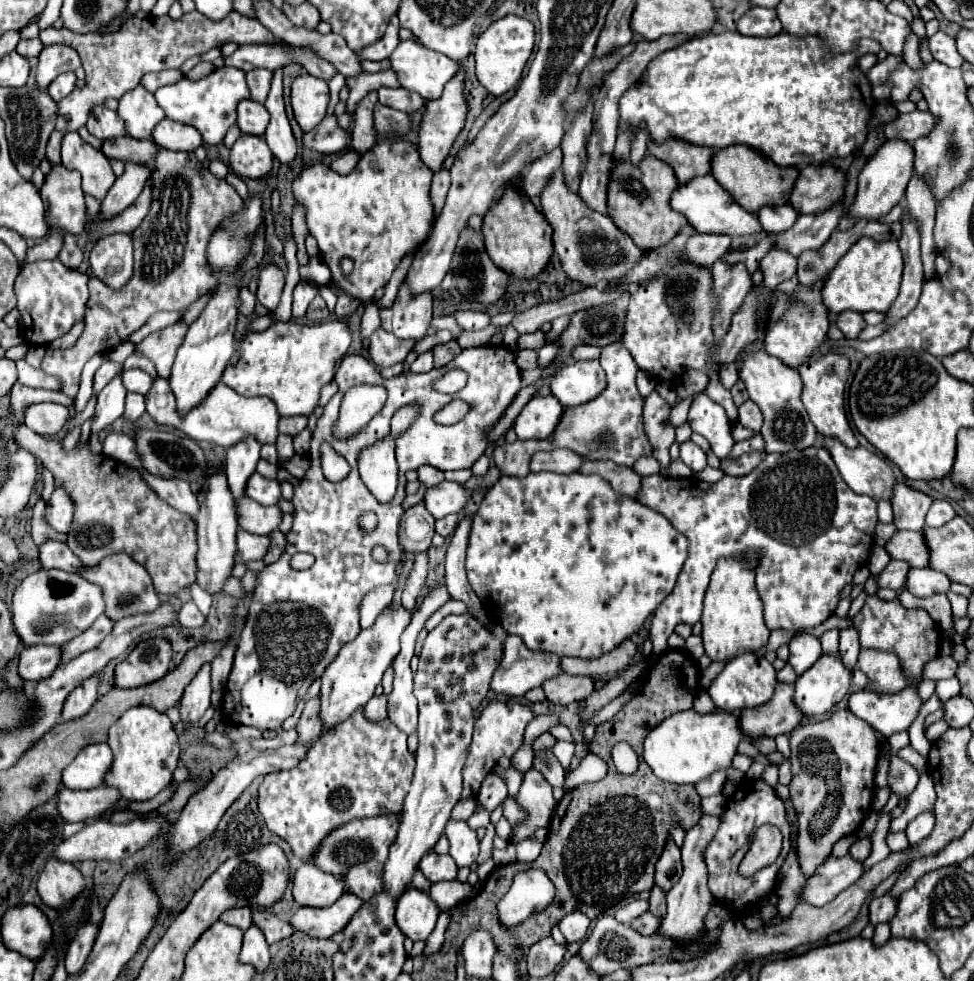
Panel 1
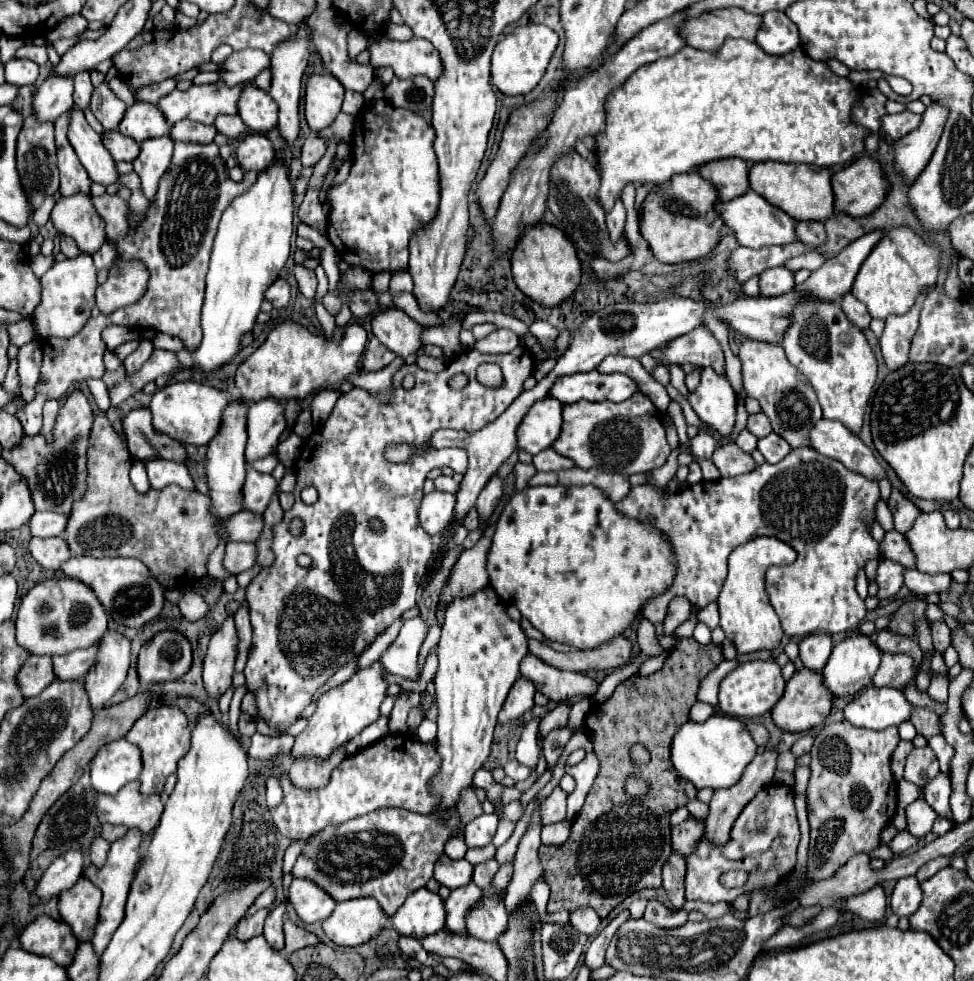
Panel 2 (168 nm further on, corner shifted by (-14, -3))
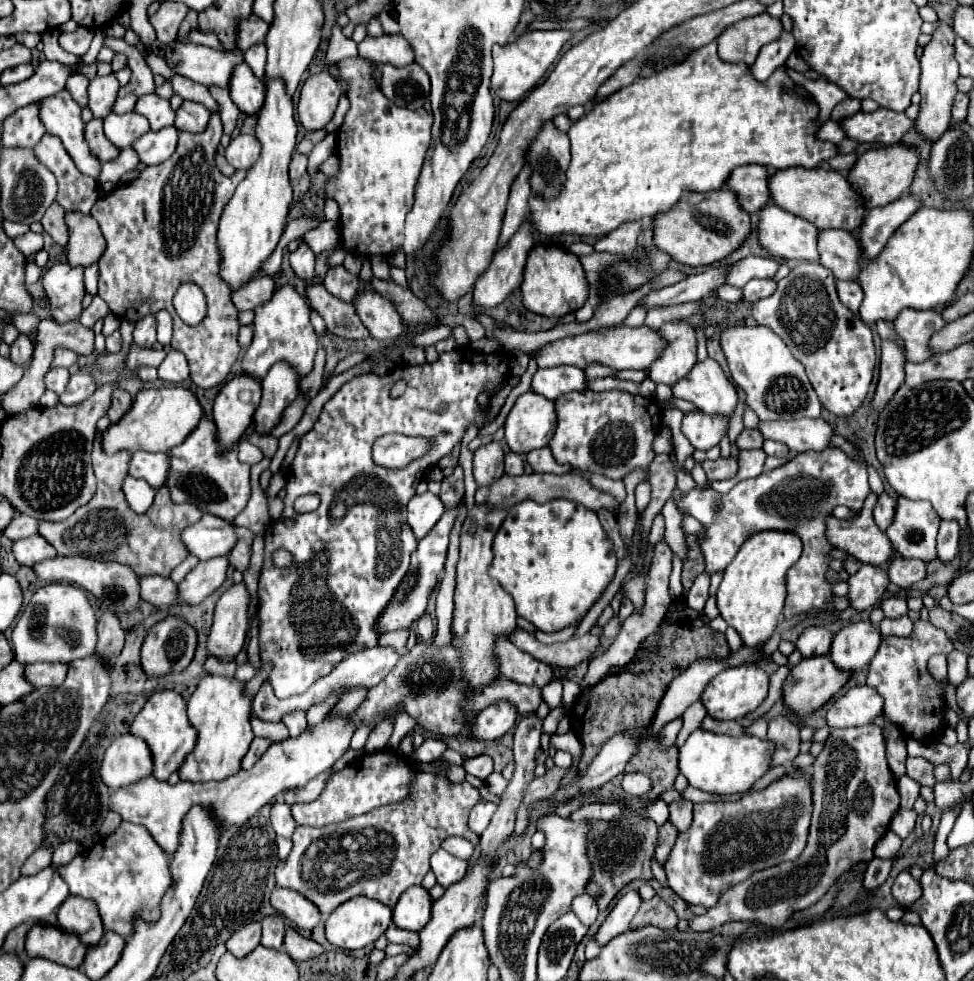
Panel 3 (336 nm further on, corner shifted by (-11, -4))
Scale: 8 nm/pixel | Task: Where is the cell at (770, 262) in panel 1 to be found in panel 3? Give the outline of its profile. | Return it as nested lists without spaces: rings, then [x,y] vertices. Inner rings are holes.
[[[753,279],[743,287],[743,299],[749,303],[757,303],[759,299],[773,295],[775,289],[777,289],[775,279]]]

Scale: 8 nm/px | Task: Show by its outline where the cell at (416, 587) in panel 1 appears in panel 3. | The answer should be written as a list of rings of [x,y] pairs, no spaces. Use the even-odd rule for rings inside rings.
[[[393,631],[393,633],[385,633],[385,635],[381,635],[381,639],[379,639],[379,645],[391,645],[393,649],[397,649],[399,653],[401,651],[405,651],[405,641],[407,641],[407,637],[409,637],[409,631]]]

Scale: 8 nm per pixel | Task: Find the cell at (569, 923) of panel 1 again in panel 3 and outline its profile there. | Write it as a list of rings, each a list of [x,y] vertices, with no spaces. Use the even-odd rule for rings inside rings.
[[[583,893],[583,895],[577,895],[571,903],[571,911],[579,917],[579,921],[585,925],[585,927],[591,927],[597,919],[597,903],[591,895]]]

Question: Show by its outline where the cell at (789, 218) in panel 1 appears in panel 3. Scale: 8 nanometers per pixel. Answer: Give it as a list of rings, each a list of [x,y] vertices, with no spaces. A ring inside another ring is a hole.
[[[825,229],[817,235],[819,263],[833,271],[835,279],[857,279],[861,265],[861,249],[849,231]]]

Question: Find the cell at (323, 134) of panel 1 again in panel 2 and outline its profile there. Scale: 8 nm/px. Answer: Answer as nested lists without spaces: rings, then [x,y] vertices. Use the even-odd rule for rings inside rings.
[[[310,134],[306,138],[306,144],[302,146],[302,166],[308,168],[308,166],[314,166],[326,152],[326,138],[318,138],[316,134]]]

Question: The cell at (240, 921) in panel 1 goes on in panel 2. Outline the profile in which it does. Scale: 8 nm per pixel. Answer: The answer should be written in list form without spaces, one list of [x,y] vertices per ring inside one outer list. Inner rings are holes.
[[[260,910],[258,914],[244,918],[244,920],[238,924],[238,934],[236,934],[236,938],[238,938],[240,942],[246,942],[246,940],[250,940],[250,938],[254,938],[254,936],[260,936],[266,916],[268,916],[268,910]]]

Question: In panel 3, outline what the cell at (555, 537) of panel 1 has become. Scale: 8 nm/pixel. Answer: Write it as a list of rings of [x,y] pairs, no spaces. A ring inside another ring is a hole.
[[[525,499],[509,509],[493,539],[493,563],[489,567],[489,575],[495,577],[513,597],[521,617],[531,621],[539,631],[553,633],[579,623],[587,615],[613,581],[617,565],[619,559],[615,557],[613,541],[601,527],[595,511],[589,511],[587,507],[581,507],[581,503],[573,503],[569,499],[551,499],[543,505]]]

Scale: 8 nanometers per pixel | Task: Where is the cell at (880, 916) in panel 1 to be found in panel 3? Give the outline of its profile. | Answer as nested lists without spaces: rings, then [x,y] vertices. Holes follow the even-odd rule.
[[[901,871],[891,887],[891,893],[893,893],[897,905],[907,911],[921,897],[921,885],[907,871]]]

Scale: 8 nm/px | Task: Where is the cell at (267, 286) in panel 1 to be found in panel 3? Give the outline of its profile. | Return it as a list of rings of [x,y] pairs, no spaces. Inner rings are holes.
[[[261,275],[253,283],[249,283],[249,287],[243,287],[241,291],[237,291],[237,295],[233,295],[233,303],[239,311],[247,311],[247,309],[265,305],[273,297],[273,293],[275,293],[273,277]]]

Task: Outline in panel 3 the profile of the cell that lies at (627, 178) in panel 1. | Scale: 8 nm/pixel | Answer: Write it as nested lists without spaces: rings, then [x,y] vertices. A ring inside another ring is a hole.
[[[727,187],[707,193],[687,191],[669,211],[665,211],[655,221],[653,243],[673,261],[697,267],[725,259],[731,251],[735,251],[741,245],[741,241],[749,235],[749,231],[751,231],[749,213],[745,213],[737,205],[733,193]]]

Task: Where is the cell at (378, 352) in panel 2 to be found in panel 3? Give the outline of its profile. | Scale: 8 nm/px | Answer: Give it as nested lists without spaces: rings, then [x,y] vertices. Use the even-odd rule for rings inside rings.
[[[319,283],[307,285],[307,297],[311,301],[311,307],[319,311],[319,315],[325,319],[329,333],[335,333],[347,339],[367,339],[369,337],[367,327],[361,323],[351,303],[331,297],[329,291],[325,291],[325,287]]]

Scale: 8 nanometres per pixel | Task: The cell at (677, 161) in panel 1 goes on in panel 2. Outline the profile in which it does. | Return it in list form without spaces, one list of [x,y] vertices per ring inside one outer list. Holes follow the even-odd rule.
[[[724,158],[700,168],[700,176],[720,190],[720,198],[724,202],[748,192],[748,172],[750,166],[740,158]]]

